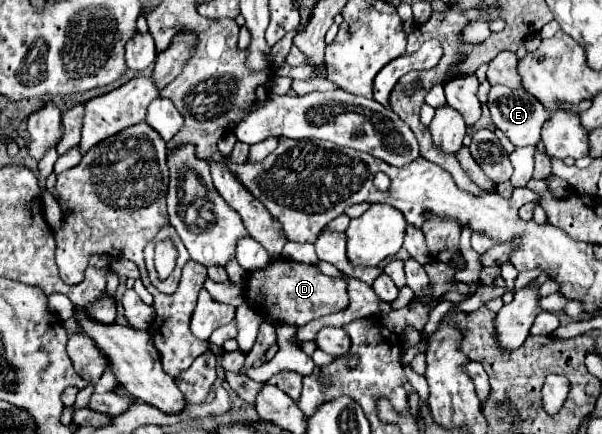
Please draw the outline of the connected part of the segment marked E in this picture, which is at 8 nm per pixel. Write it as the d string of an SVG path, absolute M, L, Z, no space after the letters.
M493 85L487 107L495 127L499 127L515 147L537 145L541 127L547 121L545 107L523 89Z

